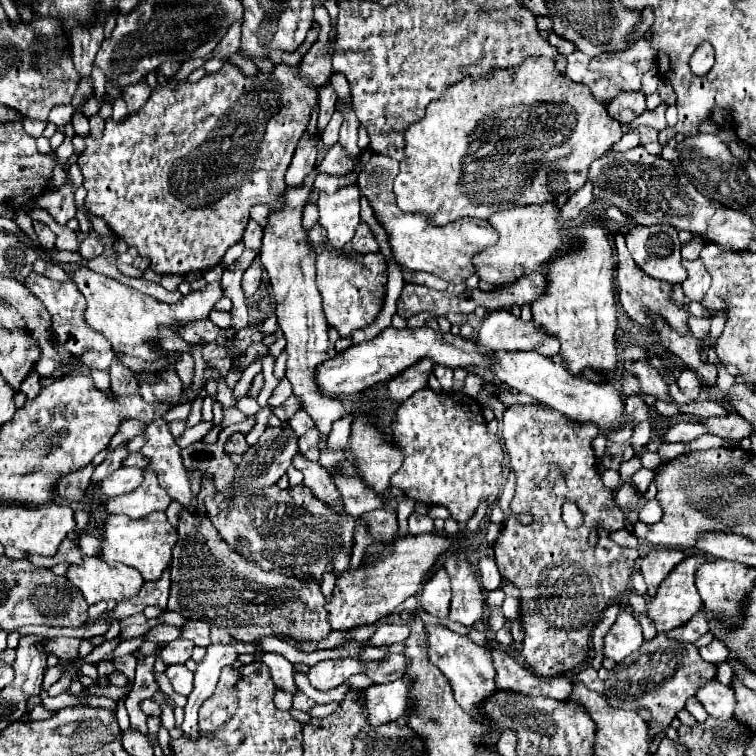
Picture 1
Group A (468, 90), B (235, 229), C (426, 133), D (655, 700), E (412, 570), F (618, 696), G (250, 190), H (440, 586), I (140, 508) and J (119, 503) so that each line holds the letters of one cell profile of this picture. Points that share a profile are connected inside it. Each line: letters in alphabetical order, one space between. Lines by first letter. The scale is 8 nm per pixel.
A C
B G
D F
E
H
I J

